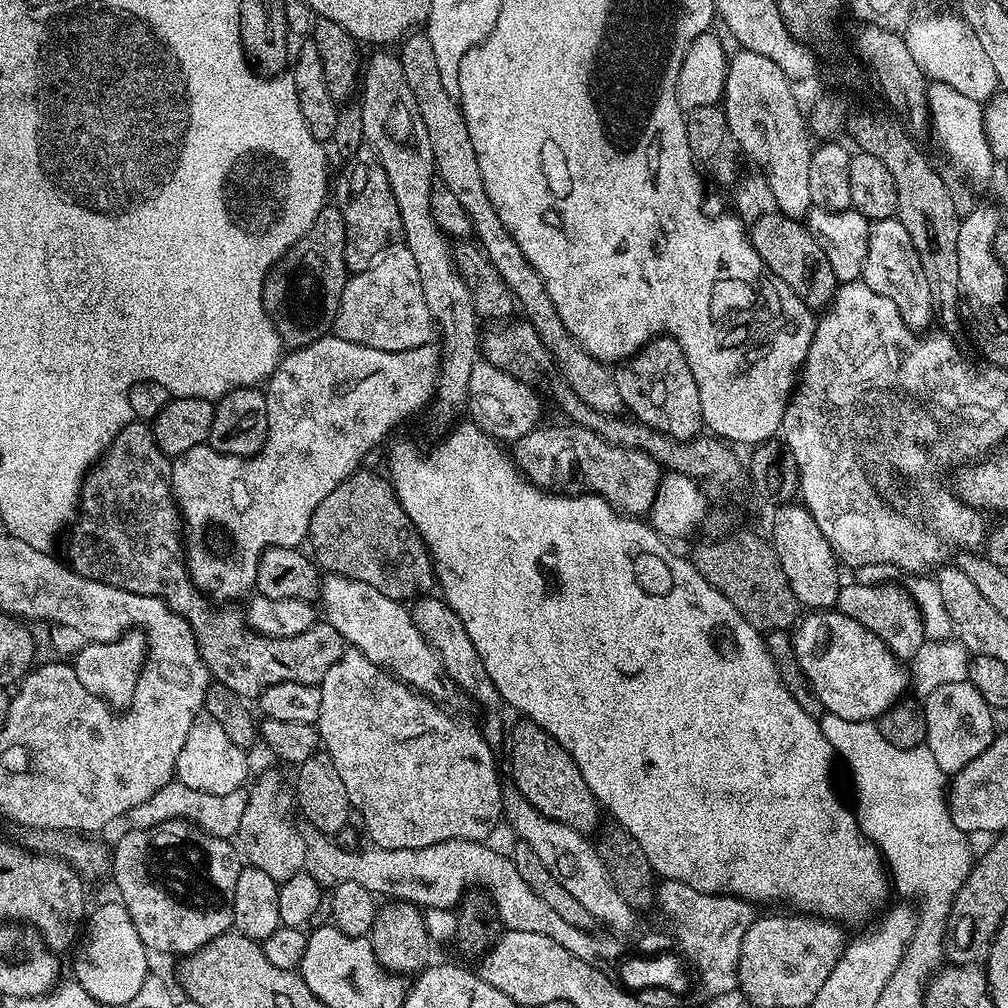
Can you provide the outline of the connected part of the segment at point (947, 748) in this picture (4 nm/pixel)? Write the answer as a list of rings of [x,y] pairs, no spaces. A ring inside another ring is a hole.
[[[968,680],[939,686],[923,697],[922,703],[926,710],[926,746],[946,774],[955,774],[962,766],[970,766],[992,744],[994,709]]]

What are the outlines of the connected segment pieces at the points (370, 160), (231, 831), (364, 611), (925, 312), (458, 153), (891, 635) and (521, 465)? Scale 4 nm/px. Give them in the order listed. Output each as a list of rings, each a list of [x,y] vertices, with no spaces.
[[[362,146],[347,161],[340,181],[334,184],[334,200],[340,209],[346,226],[346,254],[344,261],[349,273],[366,270],[382,249],[395,244],[402,236],[402,218],[394,202],[394,194],[388,185],[386,172],[373,148]]]
[[[173,779],[158,794],[150,794],[142,806],[134,806],[130,813],[131,823],[137,828],[153,828],[155,824],[171,825],[171,820],[181,816],[181,821],[195,824],[206,834],[217,836],[223,840],[235,837],[238,830],[238,822],[242,822],[242,810],[246,810],[247,795],[243,791],[230,794],[206,794],[202,790],[190,790],[181,780]]]
[[[328,574],[321,579],[318,604],[322,609],[323,619],[330,626],[334,626],[338,634],[342,634],[345,645],[361,652],[366,658],[370,658],[370,662],[374,662],[385,672],[391,672],[397,680],[401,680],[403,684],[421,694],[437,694],[436,692],[443,690],[446,677],[444,667],[440,665],[440,656],[426,642],[426,638],[412,620],[411,611],[401,601],[374,590],[374,586],[366,586],[366,582]]]
[[[878,220],[869,227],[862,279],[870,290],[882,294],[882,298],[890,298],[894,306],[898,306],[898,314],[906,326],[924,330],[933,323],[930,290],[926,277],[922,275],[922,265],[918,263],[918,250],[914,250],[910,233],[900,220]]]
[[[413,30],[399,41],[398,55],[402,74],[406,74],[406,82],[410,86],[410,94],[414,94],[414,102],[418,102],[418,114],[422,114],[422,126],[426,126],[426,138],[430,138],[432,163],[439,183],[450,190],[450,194],[458,197],[458,202],[466,214],[472,219],[472,231],[479,247],[488,261],[502,274],[502,282],[511,290],[523,319],[542,338],[542,346],[550,350],[557,370],[564,375],[564,381],[594,410],[607,416],[614,416],[625,411],[622,394],[618,394],[618,382],[615,371],[605,361],[595,360],[582,345],[562,326],[562,318],[558,318],[558,310],[554,310],[554,302],[546,294],[546,286],[542,278],[526,262],[518,244],[502,226],[502,218],[498,218],[498,210],[494,210],[494,202],[490,202],[490,194],[486,194],[486,184],[482,182],[482,172],[478,170],[478,154],[474,154],[474,142],[470,142],[470,130],[466,130],[466,118],[460,108],[457,97],[446,94],[446,86],[442,86],[442,74],[438,74],[438,62],[434,59],[434,46],[430,46],[427,31]]]
[[[848,584],[841,587],[838,598],[836,599],[836,608],[846,618],[854,618],[858,626],[866,626],[870,634],[882,638],[889,650],[895,654],[901,662],[910,662],[915,658],[918,648],[925,642],[924,620],[920,617],[920,606],[912,599],[911,591],[907,587],[899,588],[896,584]]]
[[[564,422],[564,425],[556,424],[553,428],[544,427],[537,426],[530,434],[514,441],[510,448],[510,455],[516,461],[517,468],[533,484],[545,490],[560,490],[563,489],[564,476],[568,476],[570,483],[581,484],[584,487],[581,489],[591,490],[595,495],[601,496],[608,505],[623,515],[640,518],[651,513],[652,503],[662,479],[660,463],[654,457],[641,452],[639,448],[623,448],[608,440],[603,440],[597,432],[583,428],[580,424]]]

